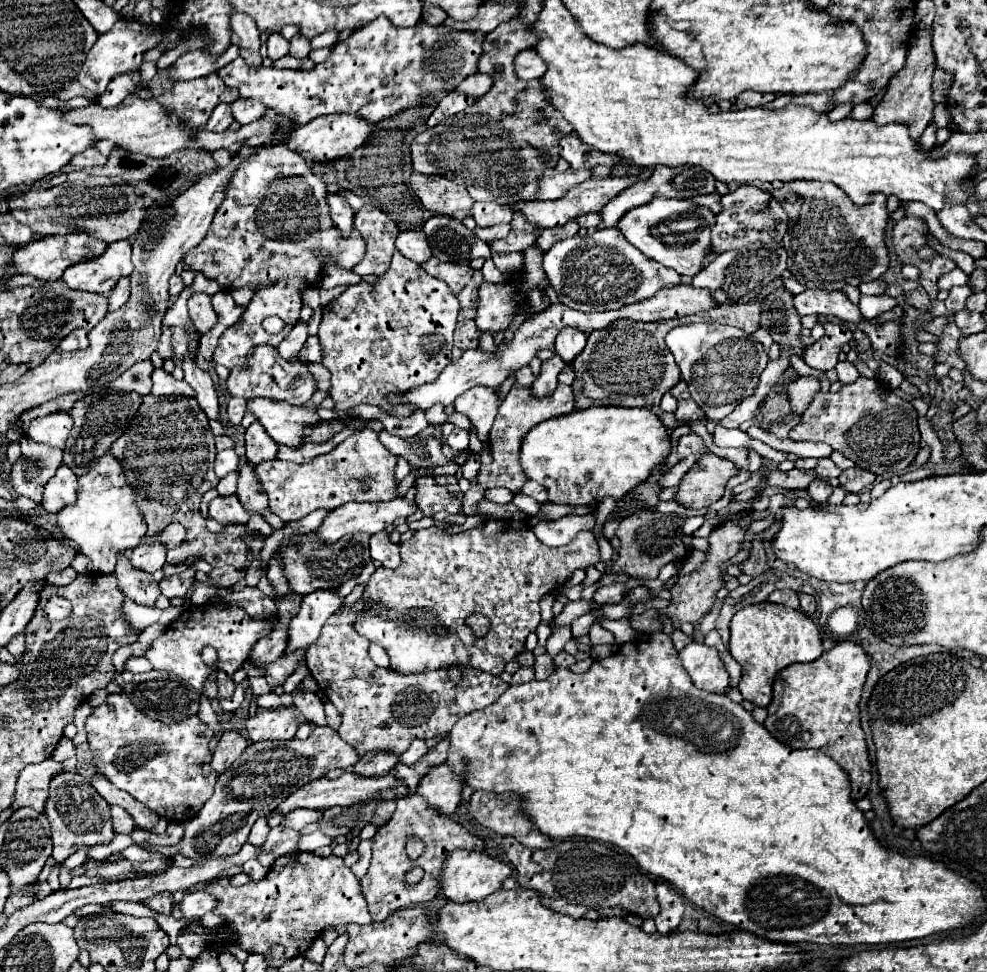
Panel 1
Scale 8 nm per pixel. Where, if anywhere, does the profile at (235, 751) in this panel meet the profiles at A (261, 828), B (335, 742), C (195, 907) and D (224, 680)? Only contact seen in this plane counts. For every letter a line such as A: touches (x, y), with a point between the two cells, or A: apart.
A: apart
B: touches (235, 760)
C: apart
D: apart

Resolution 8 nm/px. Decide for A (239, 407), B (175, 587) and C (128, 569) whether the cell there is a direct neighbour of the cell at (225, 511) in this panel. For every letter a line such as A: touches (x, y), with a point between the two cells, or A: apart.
A: apart
B: apart
C: apart

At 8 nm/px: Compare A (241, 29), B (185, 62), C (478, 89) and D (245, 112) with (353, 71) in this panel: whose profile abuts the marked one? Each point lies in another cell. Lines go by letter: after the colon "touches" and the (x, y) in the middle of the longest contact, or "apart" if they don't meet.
A: touches (249, 63)
B: touches (228, 64)
C: touches (465, 79)
D: touches (257, 100)

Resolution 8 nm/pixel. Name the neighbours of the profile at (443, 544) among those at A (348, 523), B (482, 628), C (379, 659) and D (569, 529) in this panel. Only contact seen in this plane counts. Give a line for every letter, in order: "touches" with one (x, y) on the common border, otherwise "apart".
A: apart
B: touches (470, 628)
C: touches (385, 651)
D: touches (556, 546)

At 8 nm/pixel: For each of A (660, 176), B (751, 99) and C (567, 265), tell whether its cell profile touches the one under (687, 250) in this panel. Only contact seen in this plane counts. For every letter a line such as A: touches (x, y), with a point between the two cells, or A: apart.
A: touches (649, 201)
B: apart
C: touches (644, 254)

